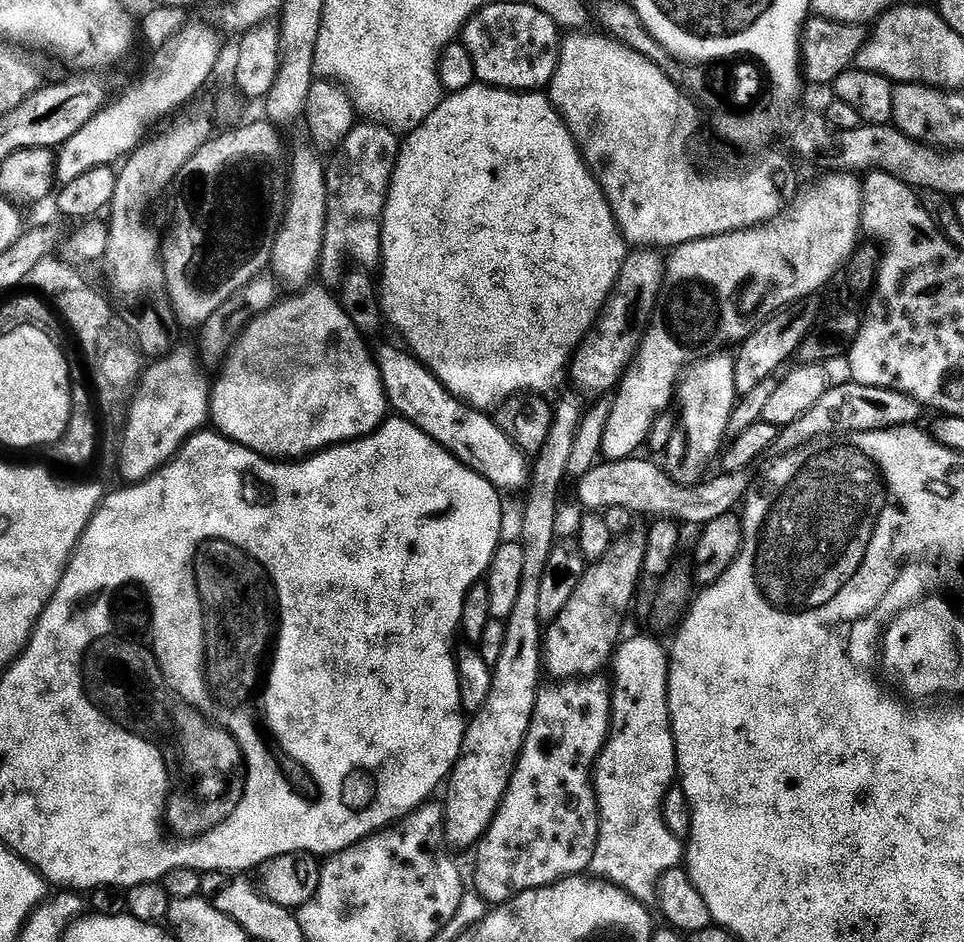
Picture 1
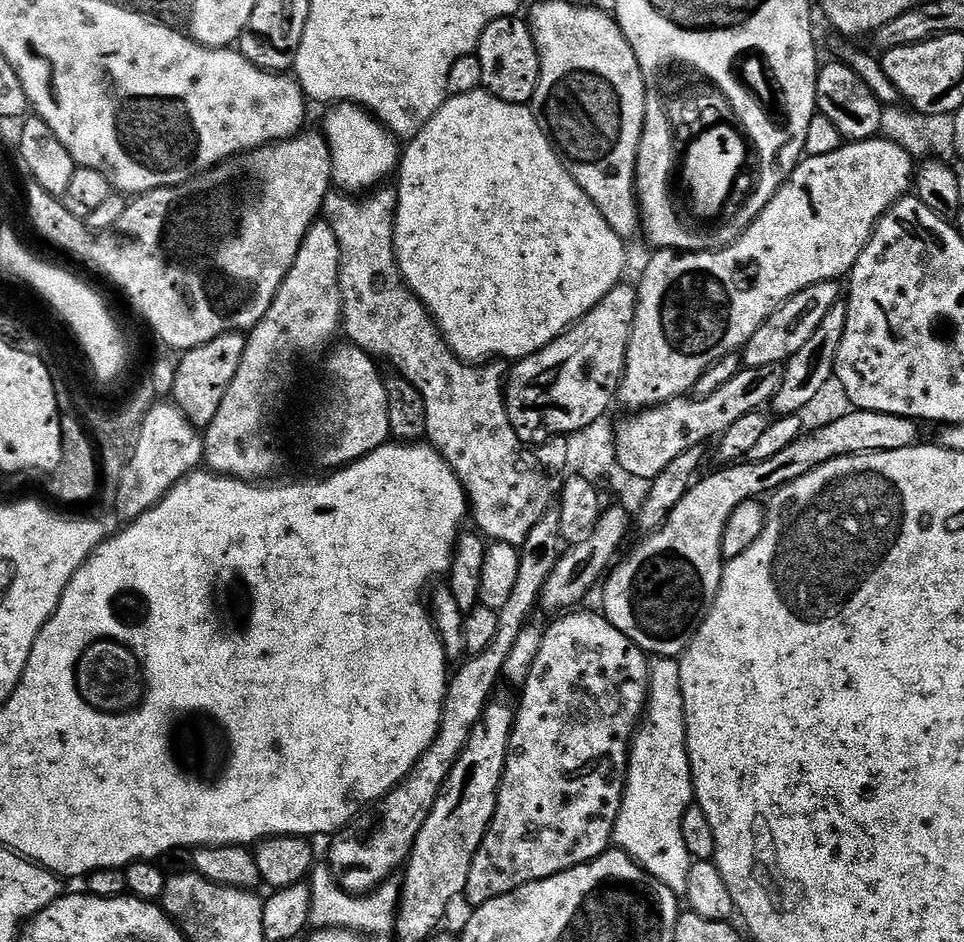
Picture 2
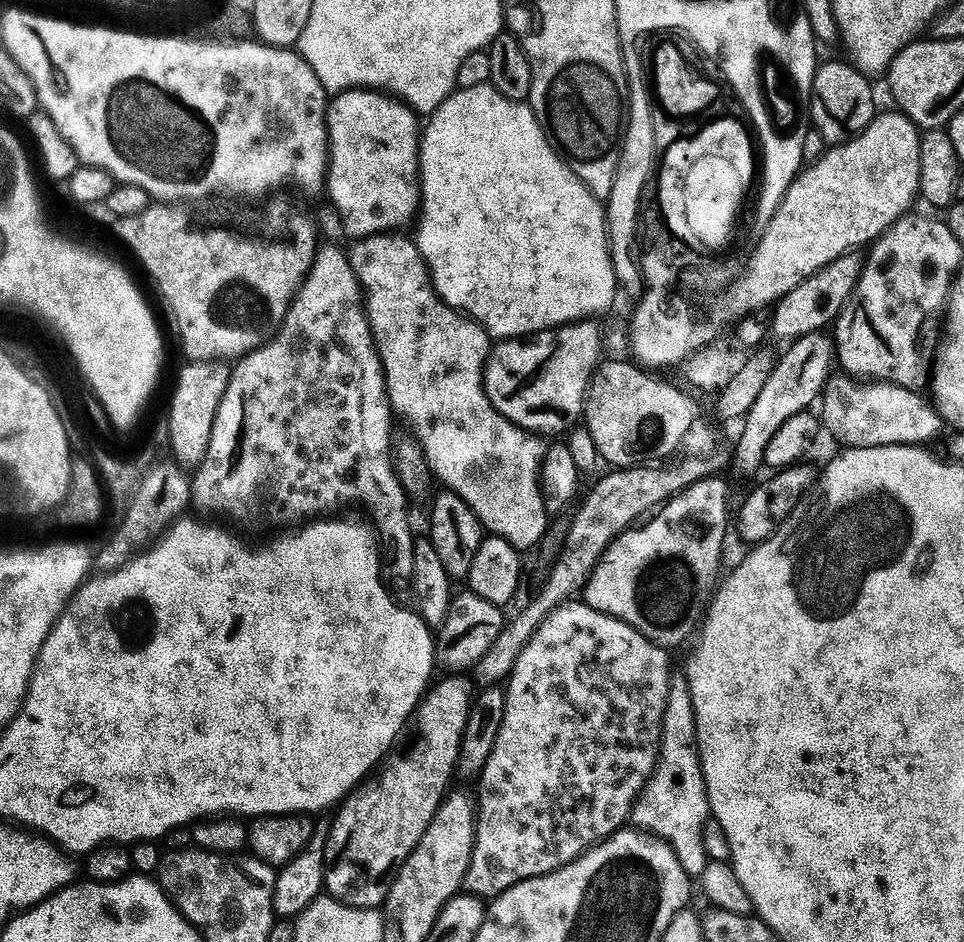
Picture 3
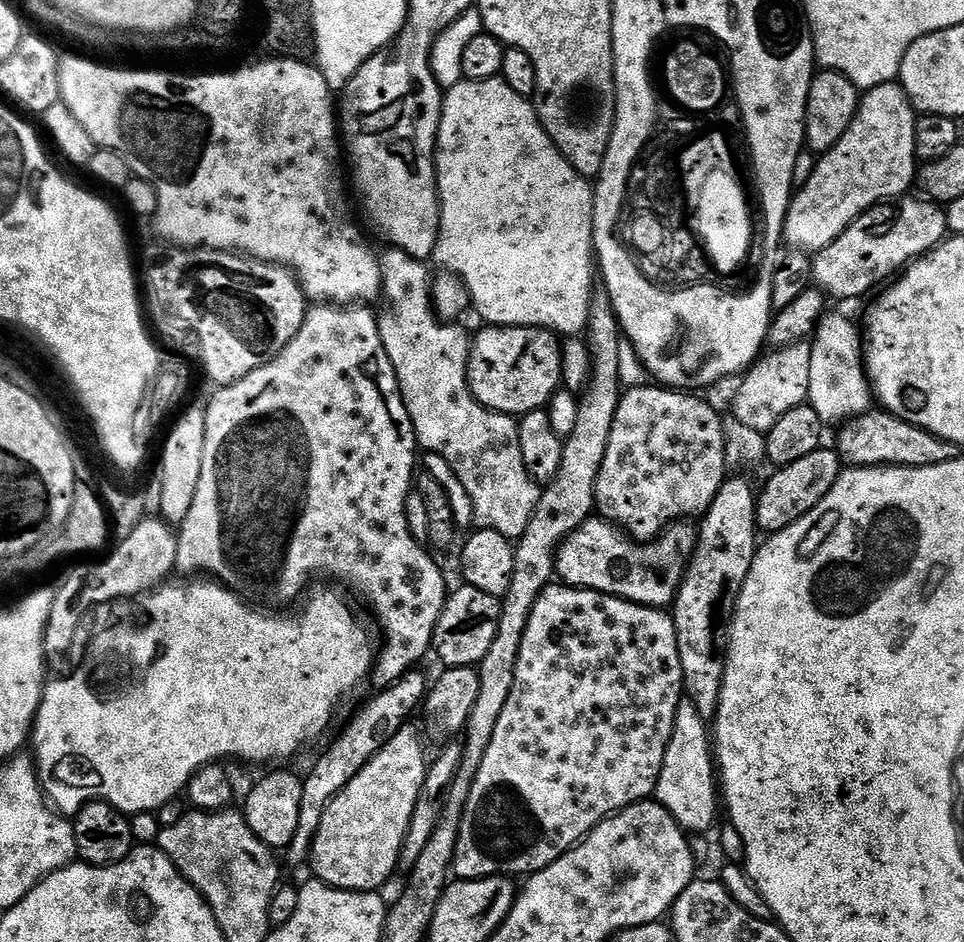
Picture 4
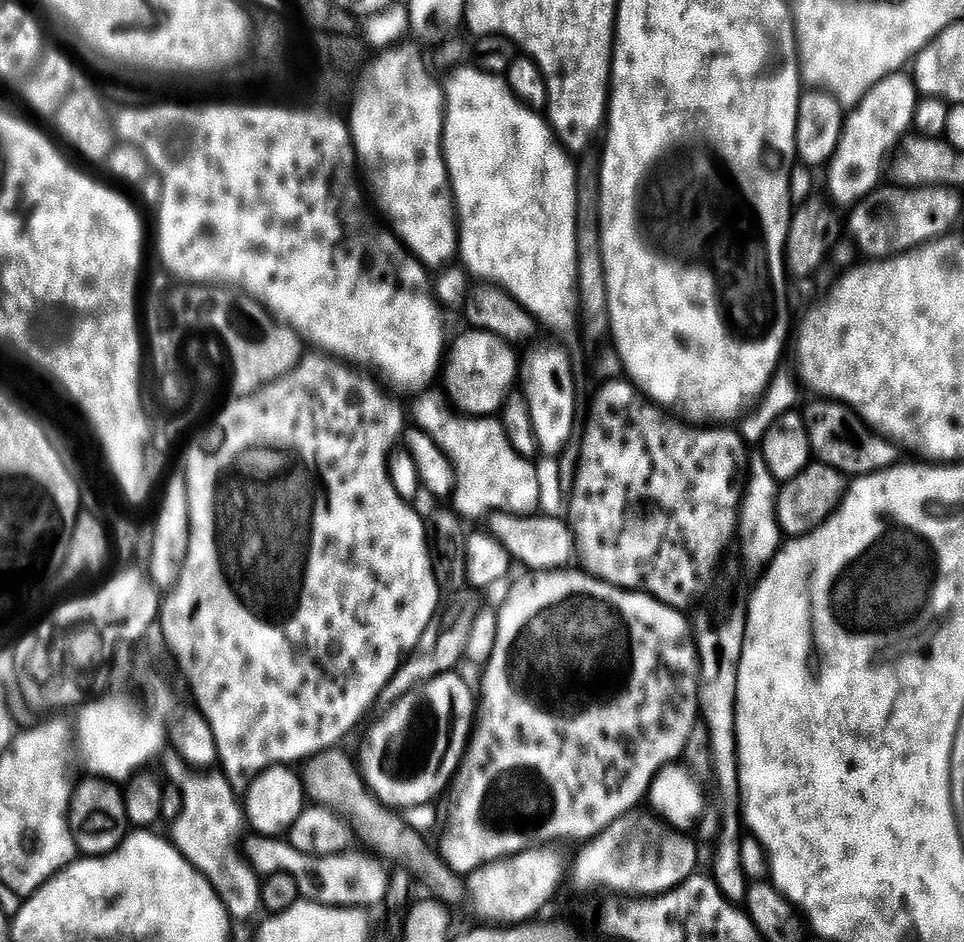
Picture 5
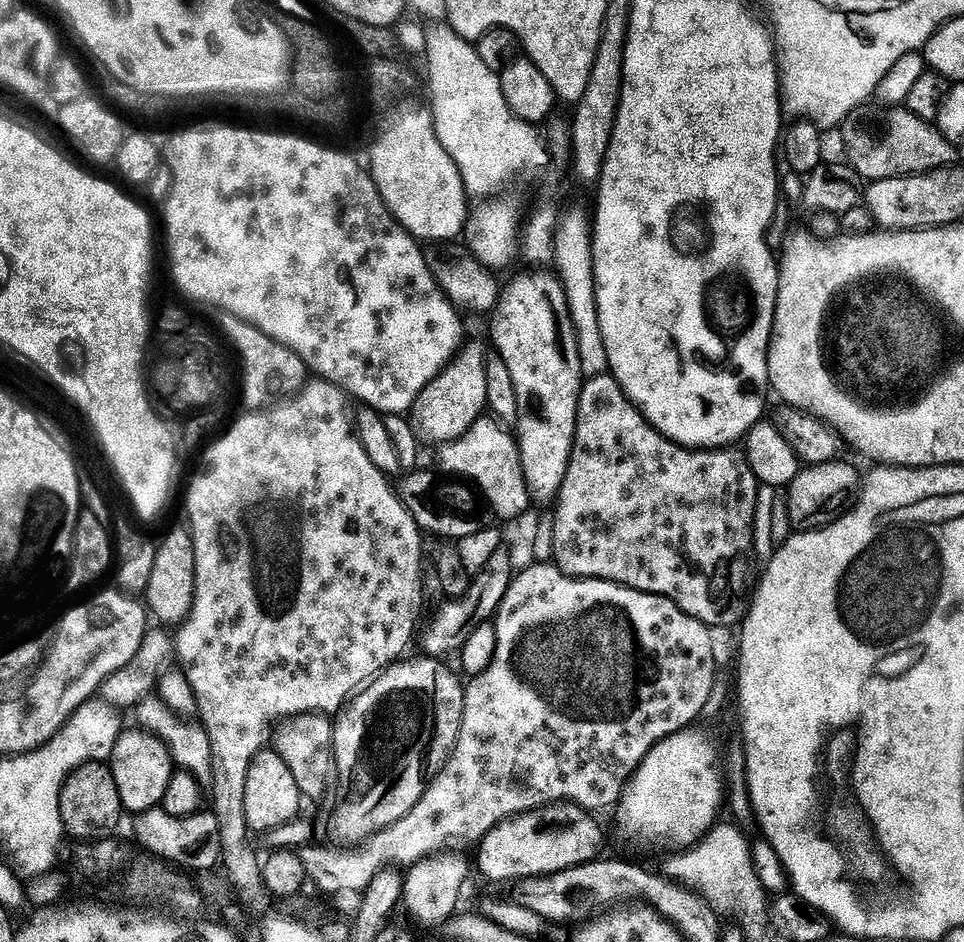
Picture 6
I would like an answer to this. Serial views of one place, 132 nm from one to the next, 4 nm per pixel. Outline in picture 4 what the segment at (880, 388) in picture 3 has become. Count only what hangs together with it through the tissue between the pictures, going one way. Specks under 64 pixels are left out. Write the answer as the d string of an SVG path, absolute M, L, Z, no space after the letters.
M825 313L811 339L810 388L808 403L825 424L841 423L853 416L867 415L874 404L868 378L864 340L855 324L842 314Z

